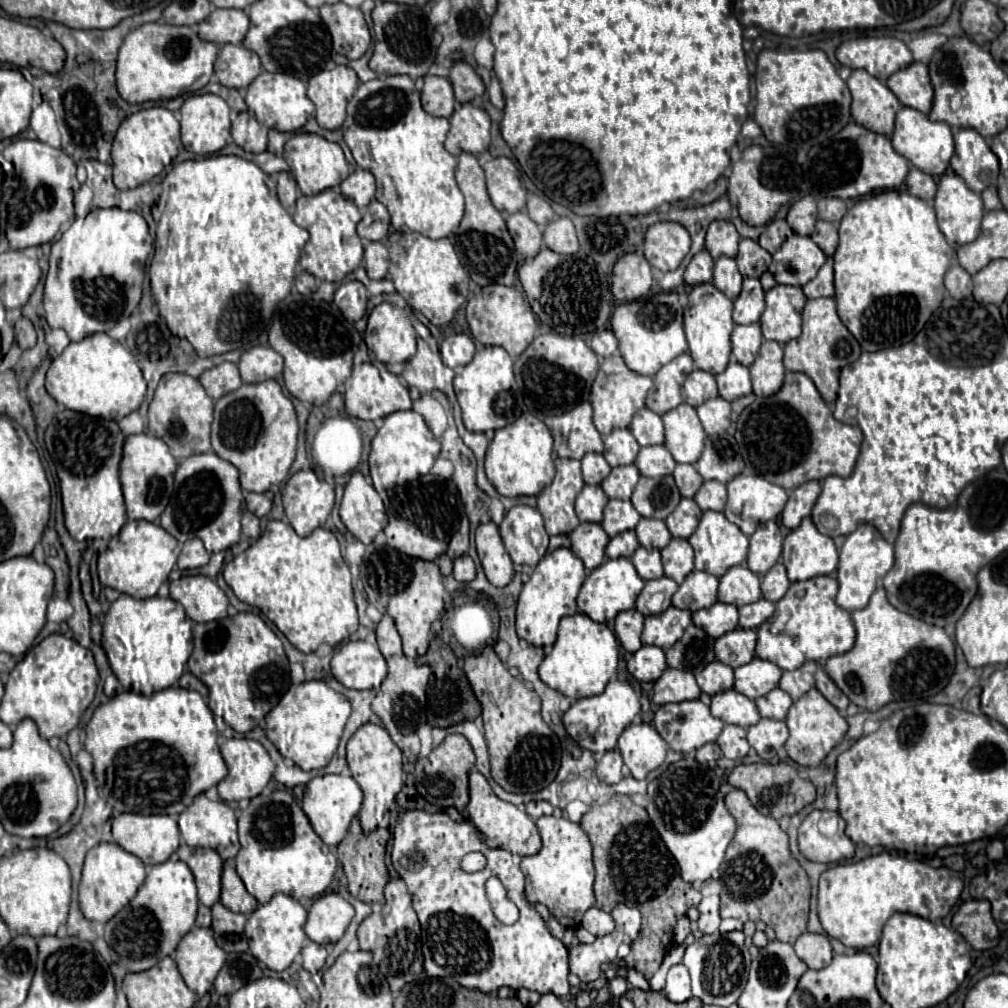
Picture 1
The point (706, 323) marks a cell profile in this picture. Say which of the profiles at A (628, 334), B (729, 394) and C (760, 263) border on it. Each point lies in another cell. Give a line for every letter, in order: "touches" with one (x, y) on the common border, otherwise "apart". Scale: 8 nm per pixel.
A: touches (684, 330)
B: touches (726, 367)
C: apart

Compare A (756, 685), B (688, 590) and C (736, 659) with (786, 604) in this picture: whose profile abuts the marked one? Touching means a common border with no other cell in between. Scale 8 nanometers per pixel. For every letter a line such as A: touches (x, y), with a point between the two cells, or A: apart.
A: touches (770, 661)
B: apart
C: touches (755, 643)

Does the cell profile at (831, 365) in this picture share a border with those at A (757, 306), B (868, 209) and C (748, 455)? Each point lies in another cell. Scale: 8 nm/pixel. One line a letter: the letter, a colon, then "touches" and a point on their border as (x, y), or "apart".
A: apart
B: touches (844, 324)
C: touches (814, 385)

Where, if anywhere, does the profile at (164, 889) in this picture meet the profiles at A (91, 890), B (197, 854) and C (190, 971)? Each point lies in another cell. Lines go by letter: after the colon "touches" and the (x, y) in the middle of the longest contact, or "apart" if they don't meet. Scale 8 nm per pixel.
A: touches (126, 904)
B: touches (193, 878)
C: touches (180, 940)

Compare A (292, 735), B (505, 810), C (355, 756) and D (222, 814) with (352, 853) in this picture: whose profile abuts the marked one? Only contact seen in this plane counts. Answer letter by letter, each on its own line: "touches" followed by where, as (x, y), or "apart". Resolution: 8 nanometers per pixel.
A: apart
B: apart
C: touches (360, 824)
D: apart

